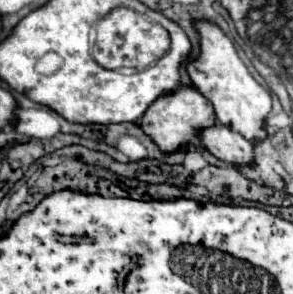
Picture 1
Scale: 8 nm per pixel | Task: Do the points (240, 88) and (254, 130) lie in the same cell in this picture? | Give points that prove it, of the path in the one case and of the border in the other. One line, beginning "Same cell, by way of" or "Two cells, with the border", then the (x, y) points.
Same cell, by way of (244, 109)

